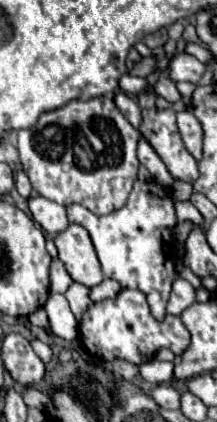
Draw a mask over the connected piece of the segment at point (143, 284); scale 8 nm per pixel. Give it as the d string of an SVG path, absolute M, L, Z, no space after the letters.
M136 181L134 189L128 197L128 203L108 215L94 215L82 205L68 205L70 223L80 223L88 229L92 243L96 247L104 277L120 281L122 287L140 289L146 293L152 315L162 319L166 315L170 287L176 281L174 269L174 247L172 247L172 231L176 225L174 217L174 199L172 193L152 181Z

